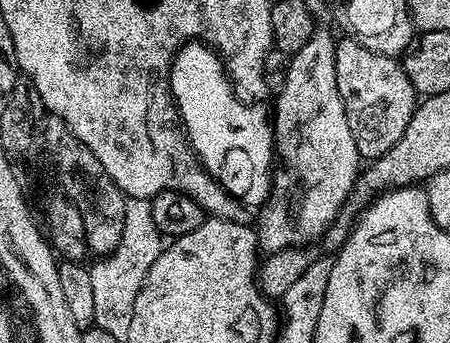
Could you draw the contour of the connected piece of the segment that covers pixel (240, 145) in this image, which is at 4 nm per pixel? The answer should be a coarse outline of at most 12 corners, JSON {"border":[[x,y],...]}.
{"border":[[182,44],[169,72],[198,161],[228,193],[272,189],[273,128],[217,52]]}

